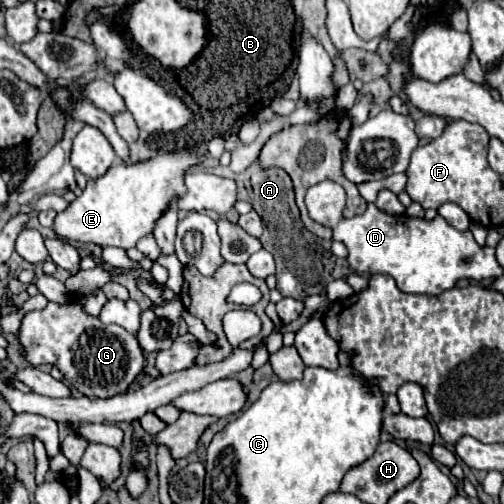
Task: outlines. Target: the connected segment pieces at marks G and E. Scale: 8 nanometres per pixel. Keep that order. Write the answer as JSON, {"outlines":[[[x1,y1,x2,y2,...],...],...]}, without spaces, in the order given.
{"outlines":[[[76,296,66,304,48,302,44,310,24,314,16,336,24,358,32,366,52,364,64,374,64,380,86,398,112,398,112,394,124,394,144,366,136,336,122,326,102,324,98,316,84,310,84,304,80,304]],[[192,150,159,152,154,158,134,164,116,162,104,176,88,180,84,192,68,206,68,210,56,216,54,232,64,240,132,248,140,238,152,234,156,222,160,220,160,214,164,214,168,206,174,206,176,198,184,194,186,170,202,162,204,156]]]}

